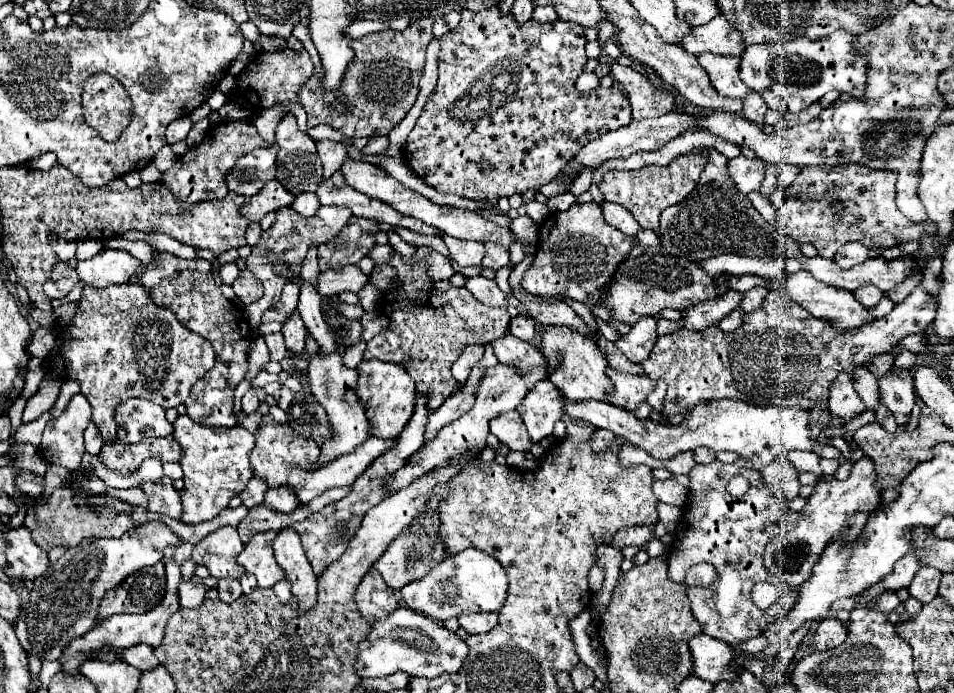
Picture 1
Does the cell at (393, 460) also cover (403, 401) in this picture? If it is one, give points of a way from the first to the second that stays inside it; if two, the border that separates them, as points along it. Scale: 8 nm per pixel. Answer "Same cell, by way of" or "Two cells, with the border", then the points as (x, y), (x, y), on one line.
Two cells, with the border (397, 438), (400, 436), (400, 433), (403, 433), (405, 426), (408, 424), (408, 421), (412, 418), (416, 406), (417, 394)

